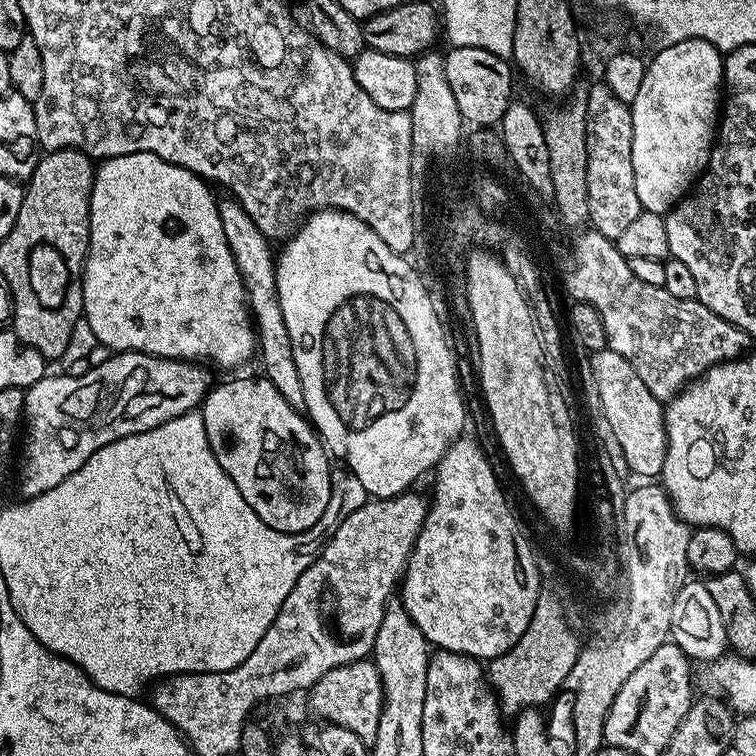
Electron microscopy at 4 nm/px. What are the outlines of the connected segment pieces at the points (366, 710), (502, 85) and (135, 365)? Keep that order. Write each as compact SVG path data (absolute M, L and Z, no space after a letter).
M371 659L355 660L322 674L322 678L318 678L318 682L307 696L307 707L310 712L312 707L313 714L321 716L324 724L346 726L346 730L354 730L354 734L358 734L358 738L362 738L362 742L369 746L378 738L378 722L382 718L384 691L382 678Z
M449 47L446 55L444 56L444 73L446 74L446 80L450 82L450 90L454 90L454 99L458 102L458 110L462 110L465 121L472 126L496 126L503 121L508 105L513 103L514 96L512 96L512 72L514 76L514 68L511 63L505 57L499 56L498 54L490 54L490 50L485 48L454 48Z
M117 352L109 355L109 360L104 360L101 364L93 366L89 372L84 372L81 376L52 376L46 374L39 382L33 384L31 388L24 393L24 418L23 423L28 428L28 437L23 437L22 448L24 444L24 457L20 460L20 496L27 498L29 496L37 496L38 494L46 494L46 490L54 490L54 486L58 486L58 482L62 482L70 474L74 474L74 470L78 470L90 458L90 454L94 454L98 450L102 450L102 446L110 446L110 442L118 442L118 438L126 438L130 434L138 434L145 432L151 428L162 426L162 422L166 422L170 418L178 418L187 412L195 412L203 405L204 398L208 394L210 381L208 381L207 367L201 366L196 362L187 360L171 360L170 358L162 358L161 356L151 356L145 352Z

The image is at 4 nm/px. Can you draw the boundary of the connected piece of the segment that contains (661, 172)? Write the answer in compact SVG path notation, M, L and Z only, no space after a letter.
M683 40L659 50L653 60L647 61L646 78L642 78L638 98L634 98L630 107L634 122L634 190L643 211L664 216L692 191L712 157L718 131L718 105L722 100L724 56L705 40Z

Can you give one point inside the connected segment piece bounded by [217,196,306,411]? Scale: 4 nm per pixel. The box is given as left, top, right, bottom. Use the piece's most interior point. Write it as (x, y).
(256, 262)

